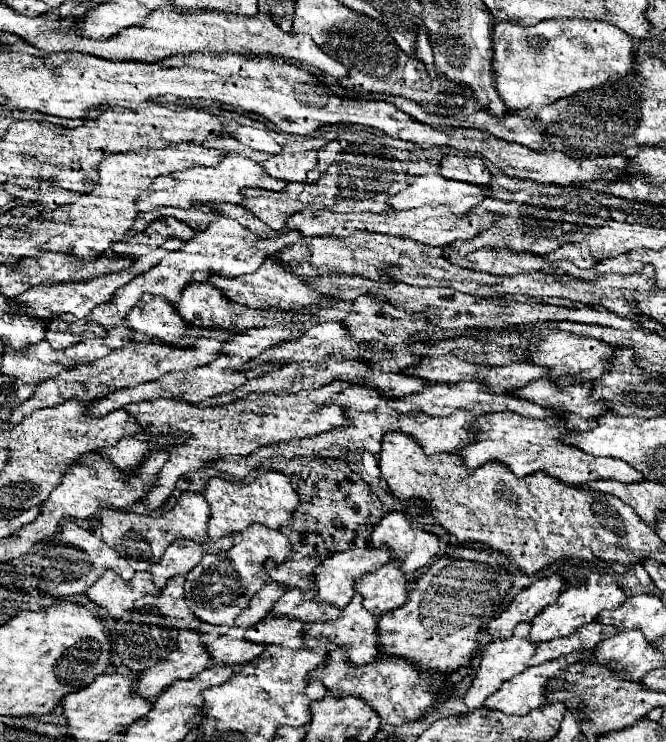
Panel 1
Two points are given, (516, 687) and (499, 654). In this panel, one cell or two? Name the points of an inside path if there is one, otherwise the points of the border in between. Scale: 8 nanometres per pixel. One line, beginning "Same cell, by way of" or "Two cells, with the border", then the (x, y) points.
Two cells, with the border (484, 707), (487, 698), (497, 692), (503, 685), (503, 682), (518, 676), (528, 666)

